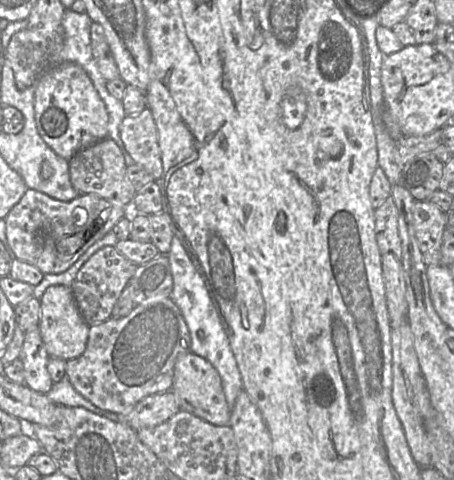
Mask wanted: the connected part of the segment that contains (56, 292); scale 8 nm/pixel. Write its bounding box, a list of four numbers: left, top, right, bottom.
[38,286,90,360]

